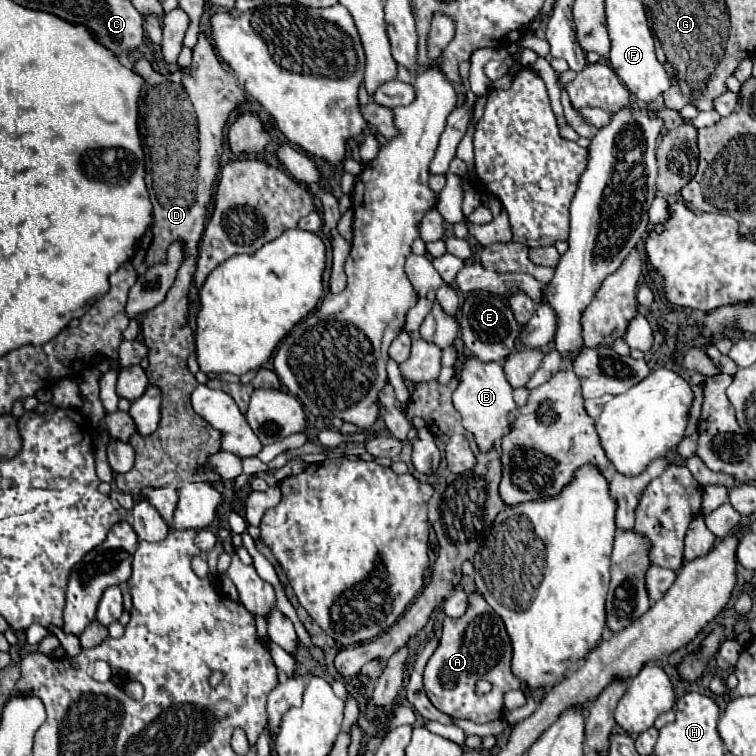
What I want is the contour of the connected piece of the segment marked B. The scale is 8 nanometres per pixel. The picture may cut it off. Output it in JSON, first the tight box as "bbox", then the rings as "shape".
{"bbox":[454,358,518,452],"shape":[[[476,358],[466,360],[464,370],[460,374],[460,384],[454,390],[454,408],[462,416],[462,424],[468,432],[474,434],[474,440],[478,444],[480,452],[490,452],[498,446],[498,442],[512,432],[510,414],[516,412],[518,404],[512,398],[512,386],[508,384],[502,364],[498,362],[480,362]]]}

